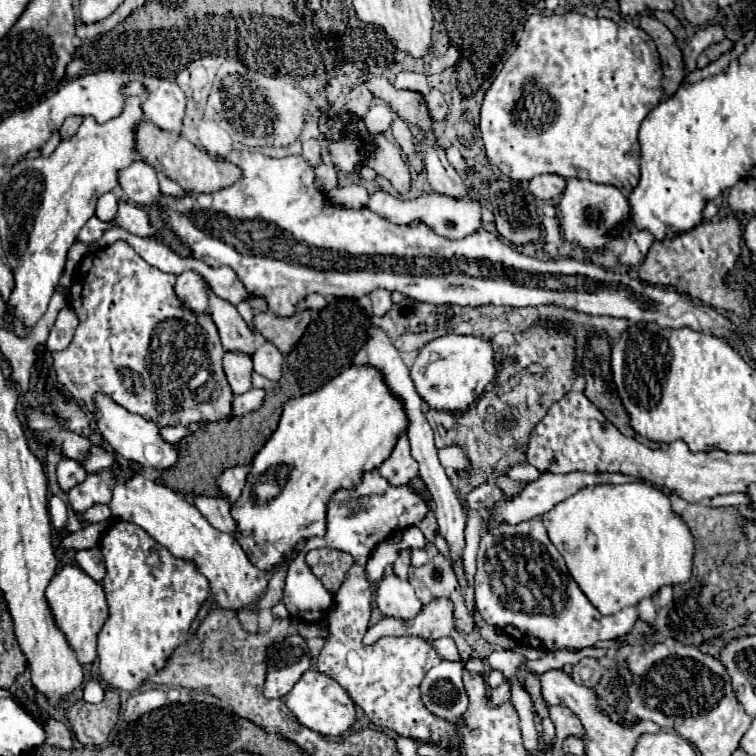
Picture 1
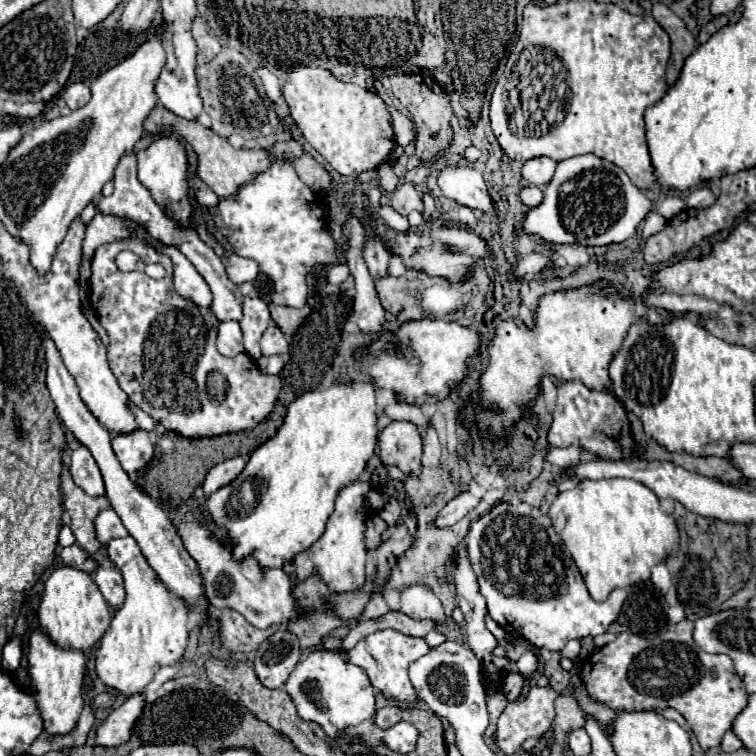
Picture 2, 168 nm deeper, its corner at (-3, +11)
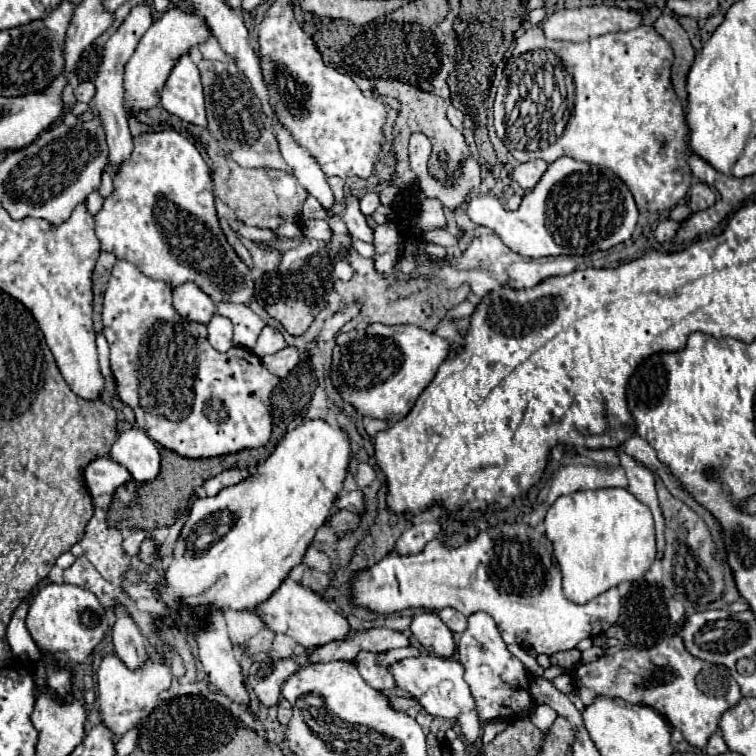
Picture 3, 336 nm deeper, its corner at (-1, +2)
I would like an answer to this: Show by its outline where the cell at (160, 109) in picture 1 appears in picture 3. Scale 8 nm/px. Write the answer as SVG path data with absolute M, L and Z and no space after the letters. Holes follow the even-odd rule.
M184 53L172 67L168 81L162 89L160 101L162 101L162 109L180 117L182 121L206 127L200 73L190 53Z

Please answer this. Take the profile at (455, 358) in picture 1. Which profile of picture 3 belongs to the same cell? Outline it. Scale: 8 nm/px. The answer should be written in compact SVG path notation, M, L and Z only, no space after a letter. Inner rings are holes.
M368 325L366 329L354 329L348 333L340 333L336 337L336 347L332 355L332 381L342 399L358 409L358 413L366 417L376 417L388 423L396 423L404 419L410 409L414 407L420 393L430 385L434 379L438 367L442 361L448 359L450 343L430 331L424 331L416 325L400 325L400 327L388 327L388 325Z

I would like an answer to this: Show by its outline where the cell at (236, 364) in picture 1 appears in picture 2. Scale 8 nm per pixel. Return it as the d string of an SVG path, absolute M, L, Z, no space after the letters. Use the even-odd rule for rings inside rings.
M228 320L228 322L220 322L218 324L216 348L224 356L236 356L236 354L244 352L244 346L242 346L242 330L240 330L240 324L238 322Z

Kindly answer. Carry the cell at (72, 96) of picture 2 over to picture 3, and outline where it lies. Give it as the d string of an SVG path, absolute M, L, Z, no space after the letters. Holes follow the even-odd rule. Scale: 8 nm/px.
M90 81L80 83L80 85L76 87L76 91L74 91L78 103L90 103L90 101L94 99L94 93L96 93L96 89L94 89L94 85L92 85Z

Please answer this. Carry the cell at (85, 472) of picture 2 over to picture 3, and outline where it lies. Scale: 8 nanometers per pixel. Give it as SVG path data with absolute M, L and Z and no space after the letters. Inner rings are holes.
M96 457L82 469L84 487L92 497L98 497L102 493L114 493L114 489L128 479L130 473L126 473L126 469L122 469L120 465L114 465L110 457Z

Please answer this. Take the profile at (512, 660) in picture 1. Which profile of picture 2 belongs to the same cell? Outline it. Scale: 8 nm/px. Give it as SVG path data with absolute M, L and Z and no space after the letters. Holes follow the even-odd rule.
M512 672L504 678L502 684L502 692L508 698L508 706L502 712L500 720L498 720L498 732L496 732L496 740L502 752L512 754L524 740L532 738L532 736L542 736L548 732L548 728L554 722L554 700L560 696L550 684L546 686L534 686L530 690L524 690L524 678L518 672Z

